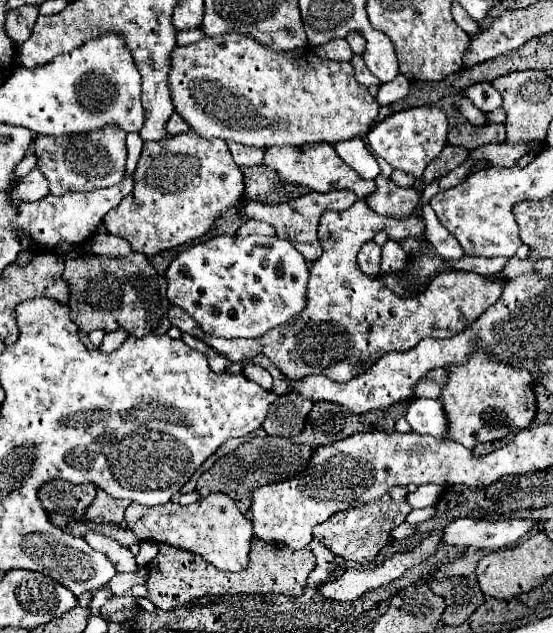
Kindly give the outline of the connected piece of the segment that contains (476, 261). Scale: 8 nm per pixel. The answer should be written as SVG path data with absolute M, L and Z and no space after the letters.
M465 257L461 261L447 261L453 269L457 271L473 271L479 275L497 275L505 269L509 259L501 259L501 257L493 257L493 259L485 259L485 257Z

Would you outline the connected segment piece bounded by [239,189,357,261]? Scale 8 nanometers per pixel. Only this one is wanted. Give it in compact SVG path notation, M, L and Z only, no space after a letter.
M329 191L329 193L307 193L303 197L291 199L287 203L281 205L265 205L265 203L255 203L255 201L245 201L239 209L241 217L253 219L253 221L265 221L269 225L275 227L277 237L281 239L289 239L295 249L307 259L307 261L317 261L321 257L321 245L317 241L317 225L319 225L319 217L325 211L345 211L349 209L353 203L357 201L357 197L353 195L353 191Z

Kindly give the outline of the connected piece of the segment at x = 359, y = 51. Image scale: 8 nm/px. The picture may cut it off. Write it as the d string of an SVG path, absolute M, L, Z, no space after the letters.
M351 31L345 39L347 39L347 43L351 45L351 49L353 49L355 55L363 55L363 51L365 51L365 37L363 37L361 33Z

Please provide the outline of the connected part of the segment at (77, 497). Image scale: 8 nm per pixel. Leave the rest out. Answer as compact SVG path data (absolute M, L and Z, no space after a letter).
M49 481L39 489L39 499L47 513L63 513L75 521L83 519L97 489L91 483L73 485L67 481Z

